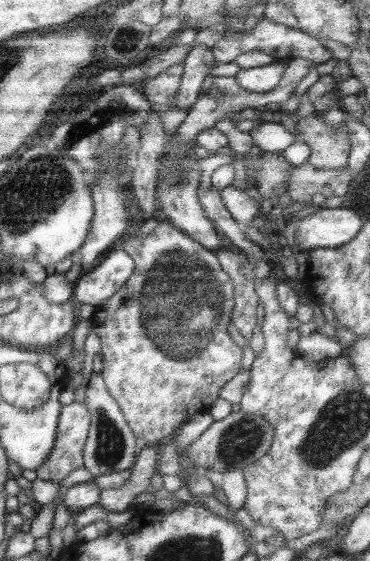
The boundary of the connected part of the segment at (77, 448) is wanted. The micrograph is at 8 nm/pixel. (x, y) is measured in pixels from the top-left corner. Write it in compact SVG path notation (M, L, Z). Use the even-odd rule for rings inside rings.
M84 403L63 405L57 418L55 440L35 475L43 481L59 483L70 471L82 466L82 449L87 437L90 415Z

